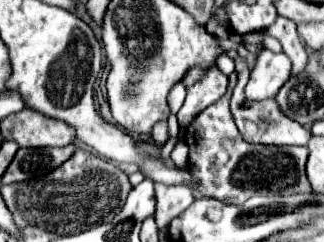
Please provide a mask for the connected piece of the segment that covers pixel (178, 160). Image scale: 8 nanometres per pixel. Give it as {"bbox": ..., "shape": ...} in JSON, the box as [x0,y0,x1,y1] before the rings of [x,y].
{"bbox":[170,140,188,168],"shape":[[[180,140],[180,142],[176,144],[176,148],[174,148],[172,154],[170,154],[170,160],[172,160],[174,166],[178,166],[178,168],[184,168],[184,166],[188,164],[188,148],[186,148],[186,142],[184,142],[184,140]]]}

